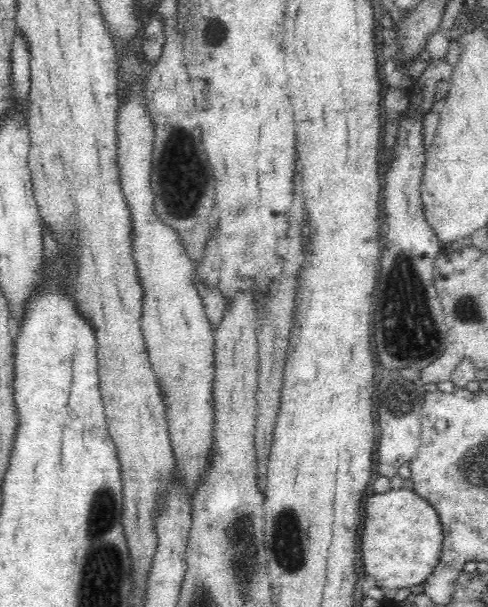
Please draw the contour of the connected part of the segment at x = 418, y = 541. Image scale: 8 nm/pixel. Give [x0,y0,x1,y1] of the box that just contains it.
[362,487,444,590]

